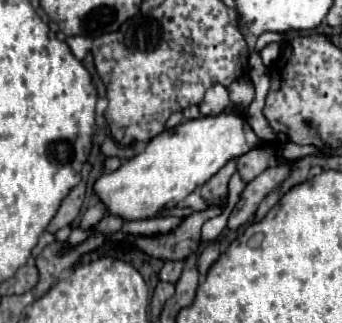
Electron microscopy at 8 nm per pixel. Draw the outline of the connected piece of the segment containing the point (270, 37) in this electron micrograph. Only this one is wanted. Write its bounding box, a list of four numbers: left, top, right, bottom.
[255,32,284,53]

